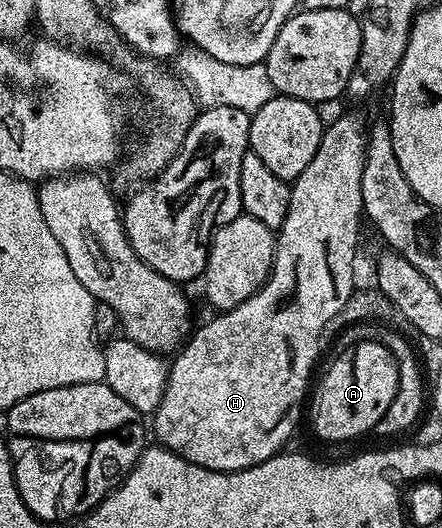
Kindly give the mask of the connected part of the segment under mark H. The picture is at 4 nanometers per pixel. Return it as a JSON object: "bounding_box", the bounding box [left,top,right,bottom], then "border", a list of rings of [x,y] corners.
{"bounding_box":[152,115,367,473],"border":[[[343,115],[336,119],[336,123],[325,126],[320,139],[320,147],[316,155],[312,155],[312,163],[300,171],[300,175],[290,185],[290,198],[288,199],[288,211],[282,226],[276,231],[276,244],[274,247],[274,262],[270,268],[270,275],[263,285],[244,303],[240,303],[235,309],[227,309],[219,312],[218,317],[206,321],[202,326],[193,330],[192,336],[177,350],[176,356],[169,362],[166,375],[166,390],[158,404],[158,410],[152,414],[154,421],[154,433],[158,436],[157,444],[164,449],[171,449],[176,455],[188,459],[205,469],[220,471],[221,473],[235,473],[241,469],[247,469],[253,465],[264,463],[269,457],[283,452],[286,440],[294,433],[298,420],[302,417],[302,400],[306,397],[306,384],[310,381],[310,372],[314,369],[314,360],[320,354],[318,340],[325,329],[325,325],[344,303],[348,302],[350,293],[356,288],[354,282],[354,252],[358,249],[358,217],[363,216],[362,192],[360,191],[360,179],[364,175],[364,163],[366,162],[366,132],[367,122],[362,122],[358,117]]]}

